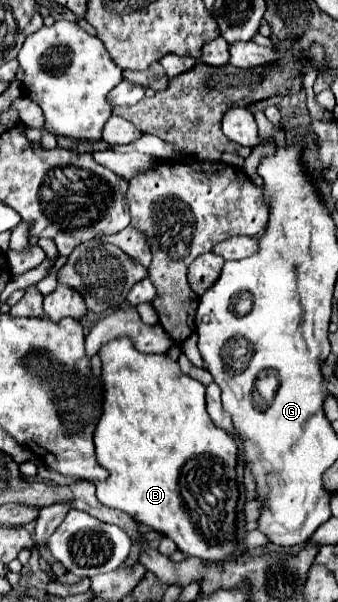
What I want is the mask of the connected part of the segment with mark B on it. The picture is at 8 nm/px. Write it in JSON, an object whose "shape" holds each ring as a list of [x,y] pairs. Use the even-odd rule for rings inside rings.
{"shape":[[[112,339],[110,343],[102,345],[98,351],[98,357],[102,361],[102,387],[104,387],[104,405],[102,405],[102,415],[100,421],[96,425],[94,431],[94,447],[96,447],[96,459],[98,463],[110,471],[110,477],[106,481],[92,481],[96,485],[96,497],[100,499],[102,505],[112,507],[112,509],[122,509],[124,513],[128,513],[130,517],[134,517],[136,521],[150,525],[152,529],[164,533],[166,537],[170,537],[176,547],[184,553],[184,555],[194,555],[198,559],[204,561],[218,561],[228,557],[234,549],[234,509],[236,509],[236,501],[238,501],[238,487],[236,487],[236,453],[238,447],[234,443],[234,439],[218,429],[208,413],[206,413],[206,403],[204,403],[204,385],[198,383],[196,379],[184,375],[178,367],[176,361],[168,359],[166,355],[142,355],[140,351],[134,351],[134,345],[130,343],[130,339]]]}

